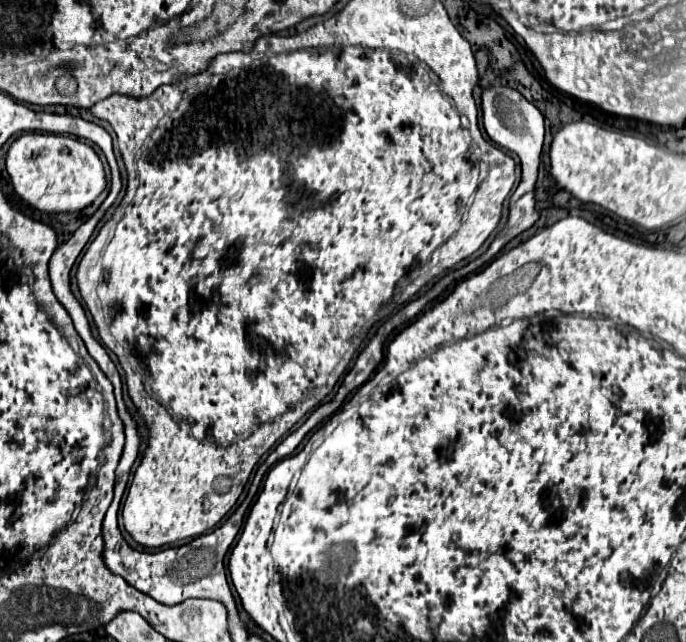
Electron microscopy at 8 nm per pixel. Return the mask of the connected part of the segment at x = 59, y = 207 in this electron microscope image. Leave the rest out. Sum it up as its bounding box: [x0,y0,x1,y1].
[7,134,105,213]

